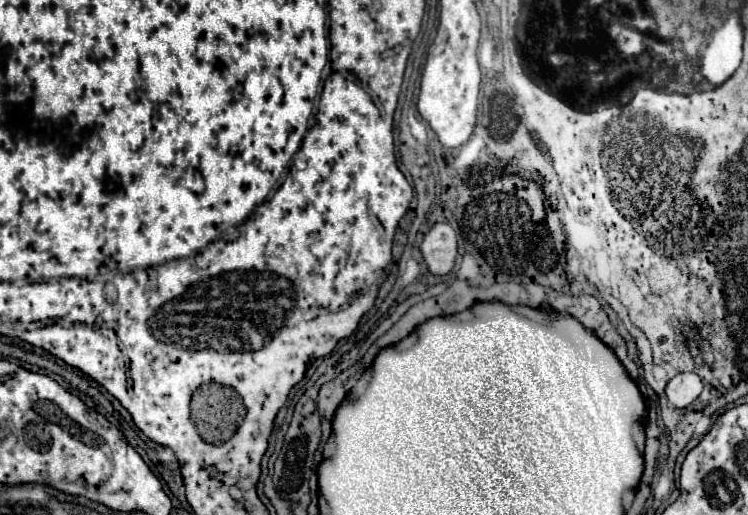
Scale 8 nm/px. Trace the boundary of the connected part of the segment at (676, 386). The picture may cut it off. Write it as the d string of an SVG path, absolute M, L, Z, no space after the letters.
M678 373L666 385L666 397L676 407L688 407L702 393L702 379L696 373Z

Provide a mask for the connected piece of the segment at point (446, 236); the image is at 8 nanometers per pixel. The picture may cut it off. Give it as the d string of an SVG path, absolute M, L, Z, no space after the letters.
M436 223L420 245L422 259L432 275L446 275L456 259L456 233L448 223Z

